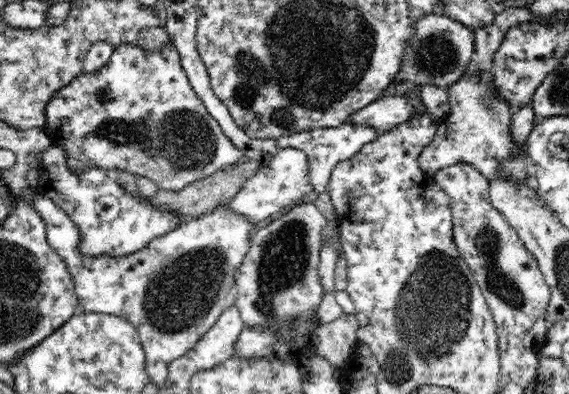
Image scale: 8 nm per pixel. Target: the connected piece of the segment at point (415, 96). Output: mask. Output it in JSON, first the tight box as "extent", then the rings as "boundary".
{"extent":[348,88,426,131],"boundary":[[[412,88],[403,95],[382,96],[363,107],[348,119],[353,124],[370,124],[379,131],[393,129],[399,123],[409,121],[415,115],[425,113],[426,105],[421,100],[419,89]]]}

